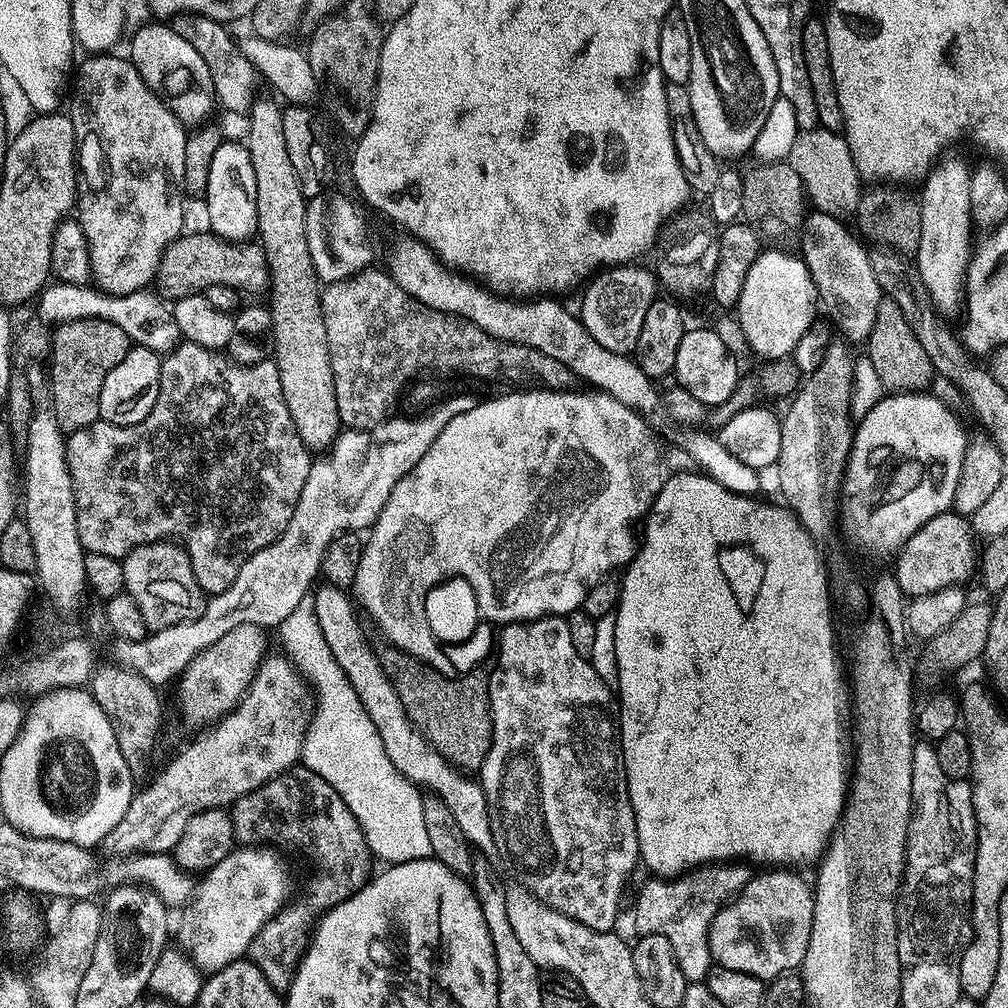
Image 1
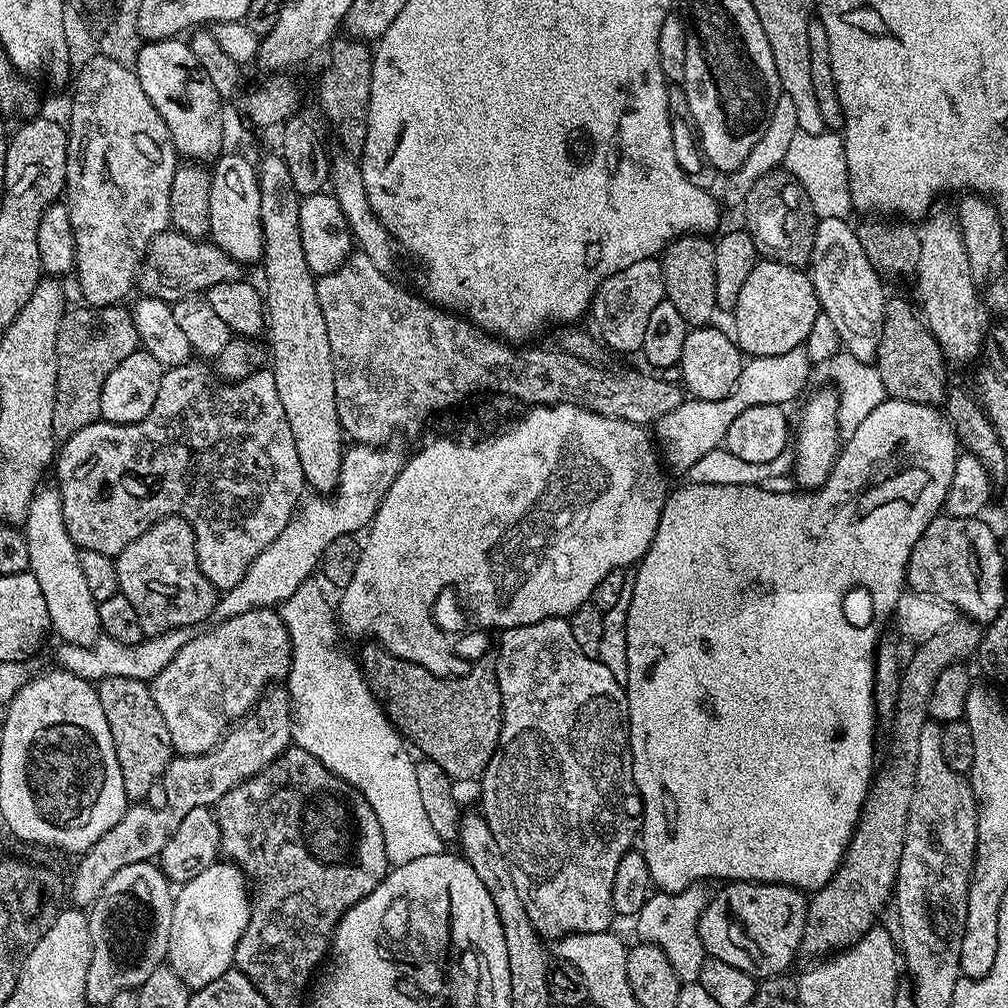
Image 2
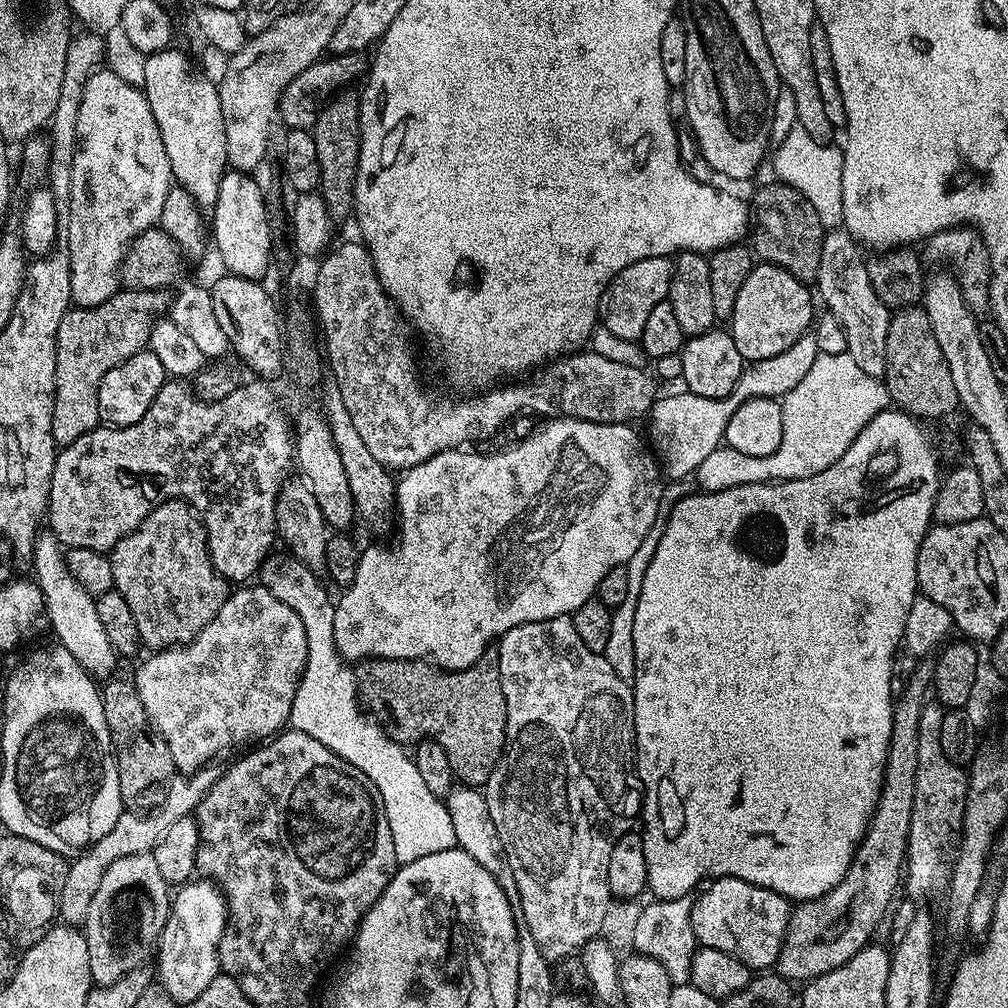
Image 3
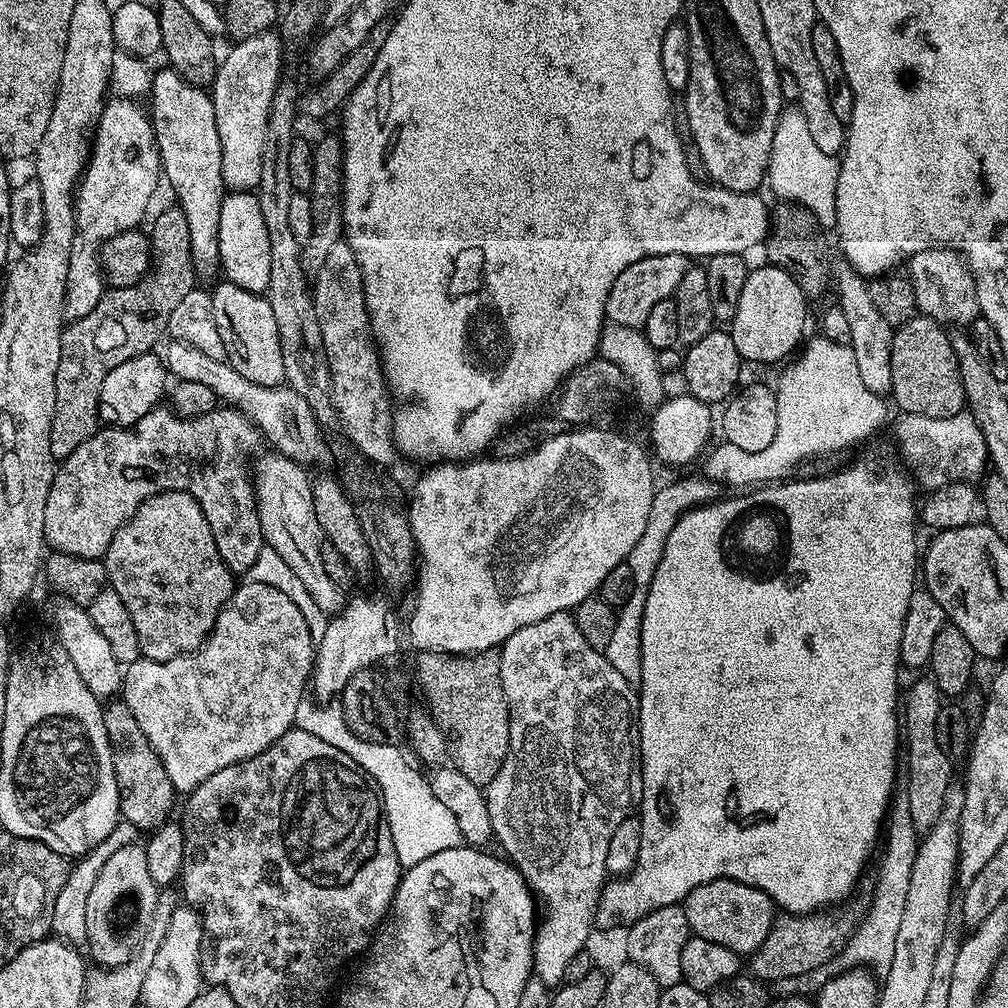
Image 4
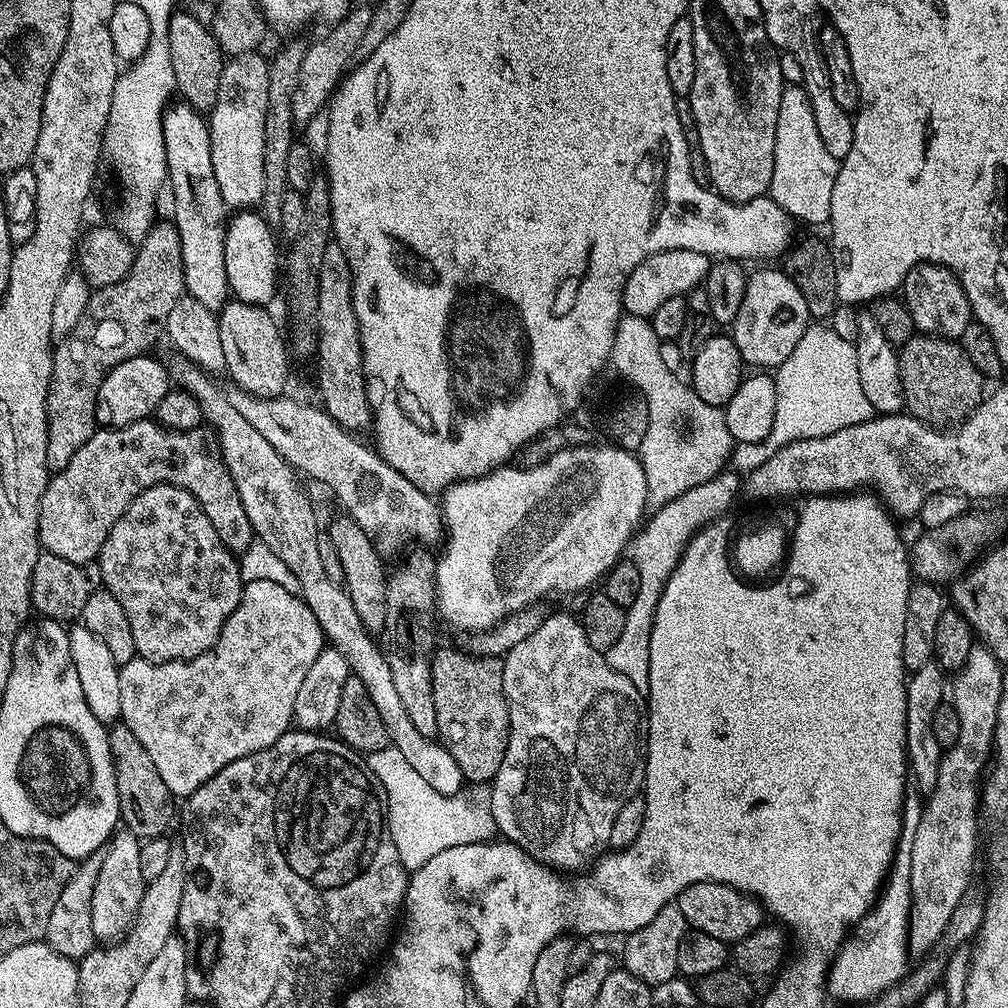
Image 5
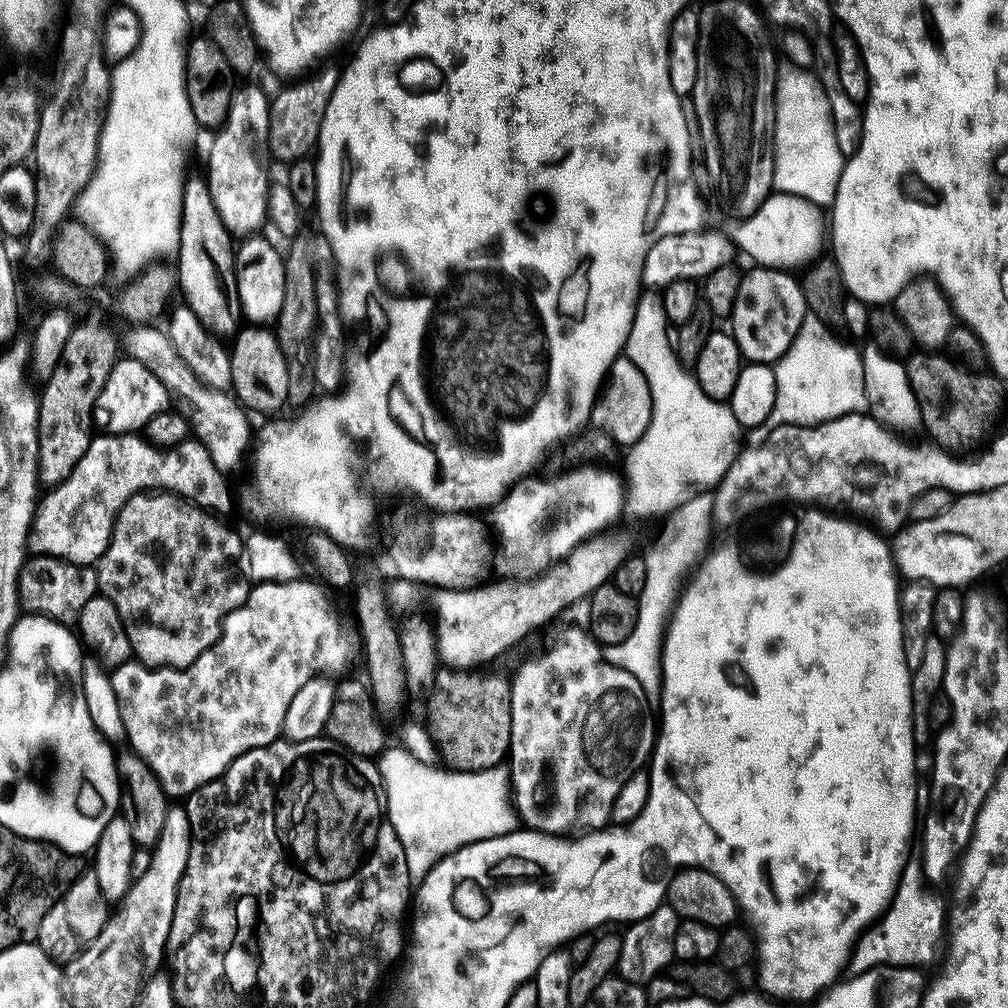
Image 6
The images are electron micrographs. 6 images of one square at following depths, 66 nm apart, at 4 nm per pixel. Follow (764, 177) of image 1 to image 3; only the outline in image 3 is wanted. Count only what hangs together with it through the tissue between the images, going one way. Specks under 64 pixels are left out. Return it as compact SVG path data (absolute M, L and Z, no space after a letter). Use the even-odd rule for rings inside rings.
M771 182L756 192L754 204L754 252L765 264L786 270L794 278L805 282L815 281L818 262L822 262L822 242L826 229L818 218L818 210L794 190L794 186Z

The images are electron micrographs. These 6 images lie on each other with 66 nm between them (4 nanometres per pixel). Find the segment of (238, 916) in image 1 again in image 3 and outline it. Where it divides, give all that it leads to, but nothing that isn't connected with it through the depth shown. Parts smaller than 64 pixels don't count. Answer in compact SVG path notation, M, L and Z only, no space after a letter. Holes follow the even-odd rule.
M207 878L193 879L177 892L180 893L171 897L154 960L159 987L164 988L177 1005L187 1006L206 990L206 986L210 986L210 982L214 982L216 976L221 975L220 943L228 926L228 906L224 902L224 893Z

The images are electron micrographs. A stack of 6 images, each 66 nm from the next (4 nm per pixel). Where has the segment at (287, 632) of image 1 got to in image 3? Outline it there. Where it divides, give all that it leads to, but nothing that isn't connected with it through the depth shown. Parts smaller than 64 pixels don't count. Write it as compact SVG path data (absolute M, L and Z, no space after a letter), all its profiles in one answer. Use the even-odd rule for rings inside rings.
M273 557L264 561L258 576L263 582L263 585L272 591L282 602L286 602L286 606L290 606L290 610L294 610L294 614L298 614L298 618L302 620L302 626L306 632L306 664L304 666L304 673L302 674L300 681L298 682L298 690L294 694L294 702L292 703L292 714L290 717L290 724L293 729L302 734L308 734L310 738L316 738L318 742L322 742L322 746L326 746L326 750L334 750L334 754L338 754L338 758L345 760L350 766L354 766L361 772L361 774L366 777L369 784L372 785L373 789L378 793L378 799L384 806L384 813L386 818L390 822L390 838L394 838L394 854L396 855L397 865L409 864L414 862L418 858L426 858L426 854L438 854L442 850L450 850L456 847L456 839L454 838L454 826L450 823L450 814L448 813L448 805L444 803L439 797L433 795L432 791L426 782L422 782L422 774L418 774L418 766L416 765L415 759L411 755L408 756L403 747L397 744L396 741L392 740L390 737L384 734L384 731L380 729L379 724L368 715L367 711L362 707L357 694L356 694L356 674L351 667L346 666L345 661L340 655L340 649L336 647L334 642L334 610L336 609L333 597L328 597L328 592L326 589L320 585L321 577L302 563L302 561L297 559L291 559L290 564L282 564L281 560Z

